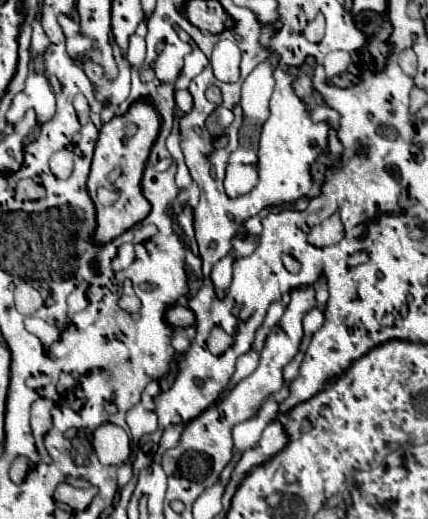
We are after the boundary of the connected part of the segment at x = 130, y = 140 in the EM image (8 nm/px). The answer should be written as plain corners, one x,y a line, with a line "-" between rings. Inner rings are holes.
141,98
139,102
131,104
131,108
123,116
115,116
107,124
103,124
95,146
91,174
87,180
87,190
97,208
95,242
105,244
117,238
119,234
123,234
149,214
151,204
143,196
141,178
149,152
159,136
159,128
161,128
159,112
147,98

